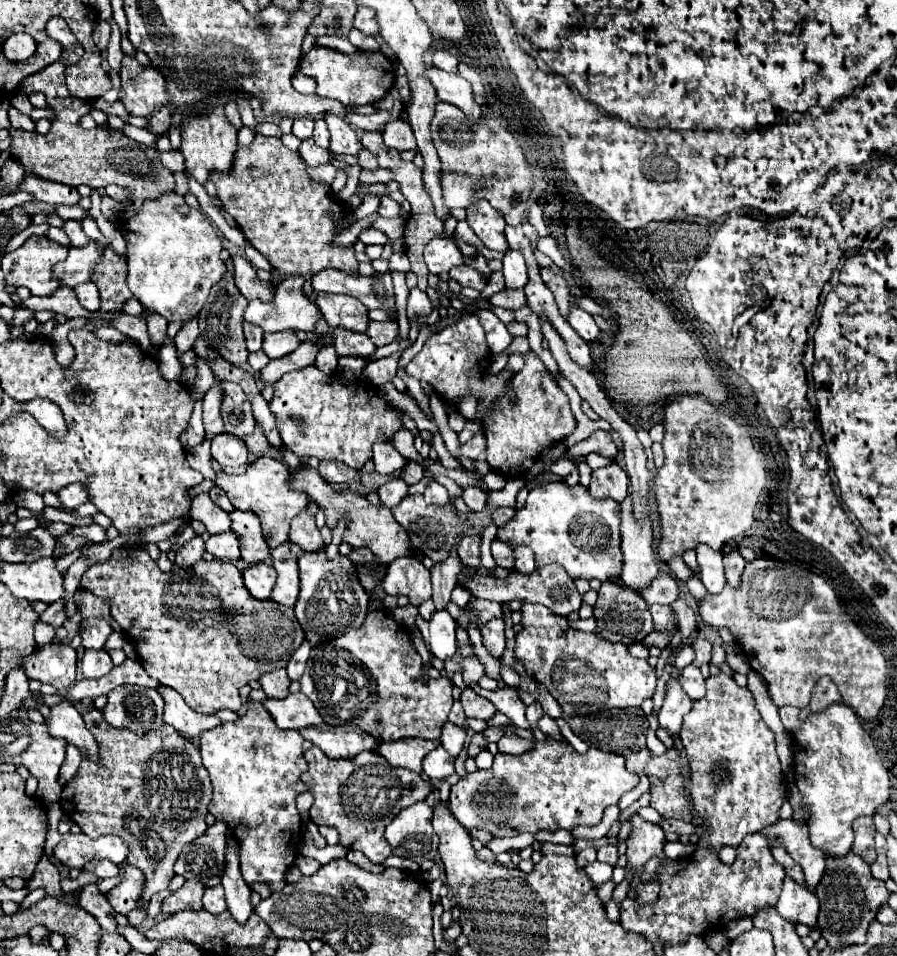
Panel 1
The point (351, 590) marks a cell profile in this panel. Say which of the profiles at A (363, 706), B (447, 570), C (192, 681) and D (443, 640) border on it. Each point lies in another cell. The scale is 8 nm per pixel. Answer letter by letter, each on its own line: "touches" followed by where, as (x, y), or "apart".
A: touches (342, 632)
B: apart
C: touches (299, 623)
D: apart

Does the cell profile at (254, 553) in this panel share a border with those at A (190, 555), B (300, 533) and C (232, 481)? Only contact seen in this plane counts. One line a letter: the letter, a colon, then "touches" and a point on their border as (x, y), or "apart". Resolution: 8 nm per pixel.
A: apart
B: apart
C: touches (259, 522)

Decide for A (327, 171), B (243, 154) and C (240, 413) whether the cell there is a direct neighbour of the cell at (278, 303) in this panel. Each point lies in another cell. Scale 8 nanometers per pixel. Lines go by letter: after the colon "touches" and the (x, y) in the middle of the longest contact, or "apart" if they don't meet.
A: apart
B: touches (287, 276)
C: apart

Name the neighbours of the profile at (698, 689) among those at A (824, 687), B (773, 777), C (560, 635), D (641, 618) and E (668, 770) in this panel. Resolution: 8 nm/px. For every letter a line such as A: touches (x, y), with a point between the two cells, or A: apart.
A: apart
B: touches (705, 691)
C: apart
D: apart
E: apart

